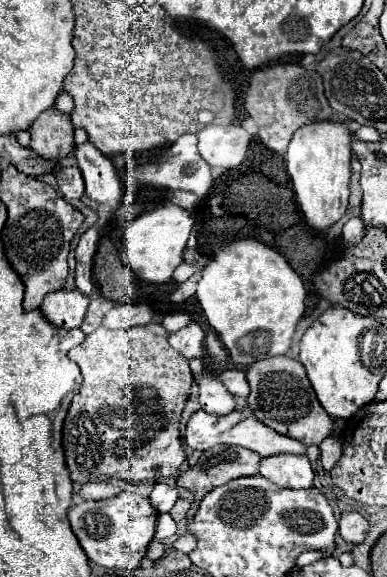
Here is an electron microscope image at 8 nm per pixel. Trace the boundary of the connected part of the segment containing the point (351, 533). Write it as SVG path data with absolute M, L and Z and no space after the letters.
M344 512L340 516L338 524L340 524L340 528L338 528L340 536L350 544L360 544L370 530L368 520L364 516L360 516L358 512Z

